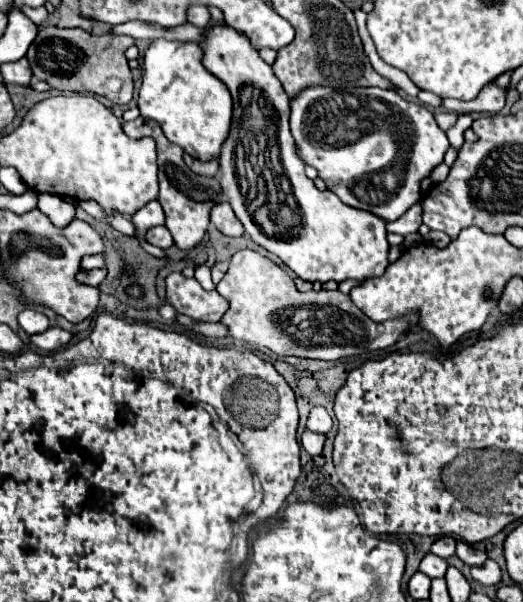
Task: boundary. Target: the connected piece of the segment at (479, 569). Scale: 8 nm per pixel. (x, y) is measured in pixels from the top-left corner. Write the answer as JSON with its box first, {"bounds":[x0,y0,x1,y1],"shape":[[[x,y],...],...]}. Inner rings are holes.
{"bounds":[470,559,502,585],"shape":[[[488,559],[482,565],[472,567],[470,573],[472,573],[472,579],[478,581],[478,583],[482,583],[482,585],[498,585],[500,583],[500,575],[502,575],[498,563],[492,561],[492,559]]]}

